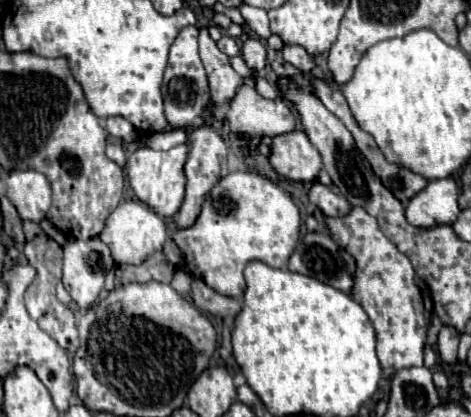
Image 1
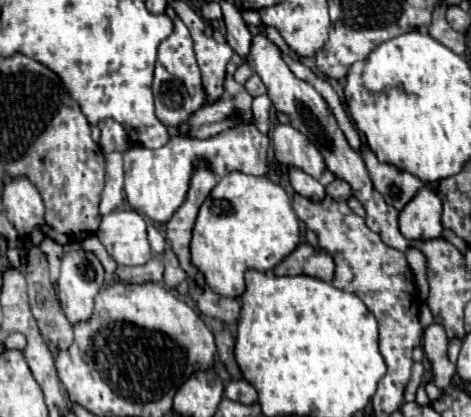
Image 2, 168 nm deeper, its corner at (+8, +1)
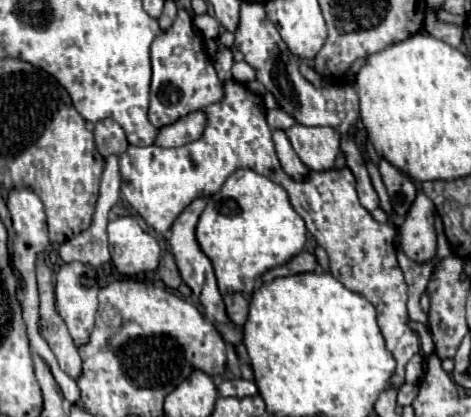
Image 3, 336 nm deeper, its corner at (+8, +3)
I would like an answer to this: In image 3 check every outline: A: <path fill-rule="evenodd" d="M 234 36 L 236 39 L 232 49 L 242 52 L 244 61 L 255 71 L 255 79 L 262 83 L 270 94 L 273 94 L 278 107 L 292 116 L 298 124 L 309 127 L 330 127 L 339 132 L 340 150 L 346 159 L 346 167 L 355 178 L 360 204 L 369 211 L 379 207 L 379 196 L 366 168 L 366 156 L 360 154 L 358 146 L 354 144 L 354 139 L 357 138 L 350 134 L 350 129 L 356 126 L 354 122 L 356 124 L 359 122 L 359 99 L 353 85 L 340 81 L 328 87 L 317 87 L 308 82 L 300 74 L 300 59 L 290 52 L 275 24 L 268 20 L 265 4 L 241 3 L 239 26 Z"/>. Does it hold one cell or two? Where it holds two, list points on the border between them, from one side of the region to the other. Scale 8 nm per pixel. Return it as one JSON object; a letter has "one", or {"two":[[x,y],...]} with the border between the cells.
{"A":"one"}

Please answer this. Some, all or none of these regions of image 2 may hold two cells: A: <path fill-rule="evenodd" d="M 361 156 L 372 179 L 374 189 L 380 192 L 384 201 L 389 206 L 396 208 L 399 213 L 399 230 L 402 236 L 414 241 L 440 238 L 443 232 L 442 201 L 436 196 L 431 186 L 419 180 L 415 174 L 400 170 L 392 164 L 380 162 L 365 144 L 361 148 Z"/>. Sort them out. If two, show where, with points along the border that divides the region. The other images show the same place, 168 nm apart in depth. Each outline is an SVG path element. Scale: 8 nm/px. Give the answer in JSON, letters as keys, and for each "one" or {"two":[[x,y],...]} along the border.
{"A":{"two":[[425,184],[411,199],[398,212]]}}

